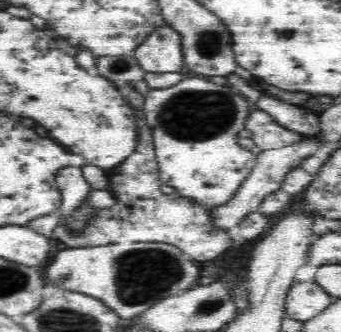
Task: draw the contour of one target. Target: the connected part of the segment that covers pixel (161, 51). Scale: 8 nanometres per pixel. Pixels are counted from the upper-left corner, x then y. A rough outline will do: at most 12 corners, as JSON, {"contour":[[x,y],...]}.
{"contour":[[167,25],[134,53],[151,73],[186,72],[180,36]]}

